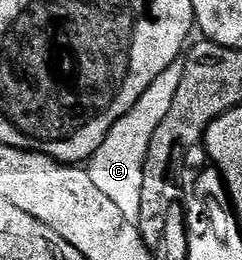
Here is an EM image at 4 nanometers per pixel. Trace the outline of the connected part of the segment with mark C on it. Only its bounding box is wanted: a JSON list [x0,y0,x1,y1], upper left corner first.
[87,60,184,223]

